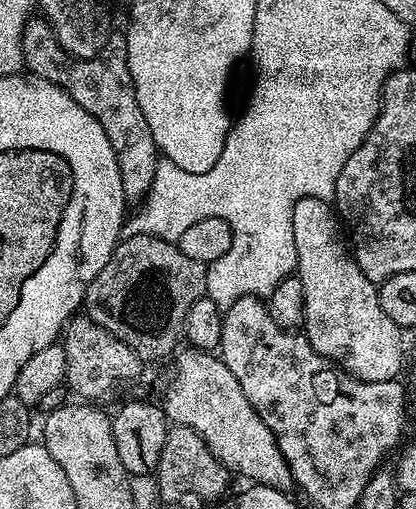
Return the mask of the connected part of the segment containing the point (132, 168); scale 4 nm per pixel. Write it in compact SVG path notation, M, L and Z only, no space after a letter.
M31 18L26 21L22 35L22 62L33 75L64 89L73 100L80 102L80 106L84 106L84 110L88 110L88 114L92 114L92 118L96 118L96 122L100 122L100 126L104 126L104 134L108 134L108 142L112 142L112 150L116 154L126 199L130 202L141 201L152 186L160 150L152 138L152 130L148 130L148 122L136 98L126 61L125 35L111 35L100 54L87 60L77 60L67 54L60 42L56 42L56 34L45 19Z

